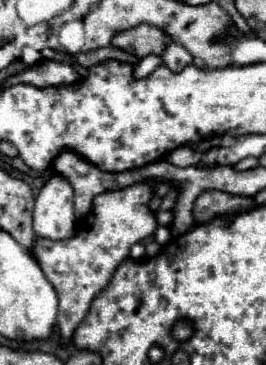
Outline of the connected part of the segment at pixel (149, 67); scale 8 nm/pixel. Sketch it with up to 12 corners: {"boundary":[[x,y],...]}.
{"boundary":[[146,56],[134,68],[134,78],[146,78],[162,64],[160,56]]}

